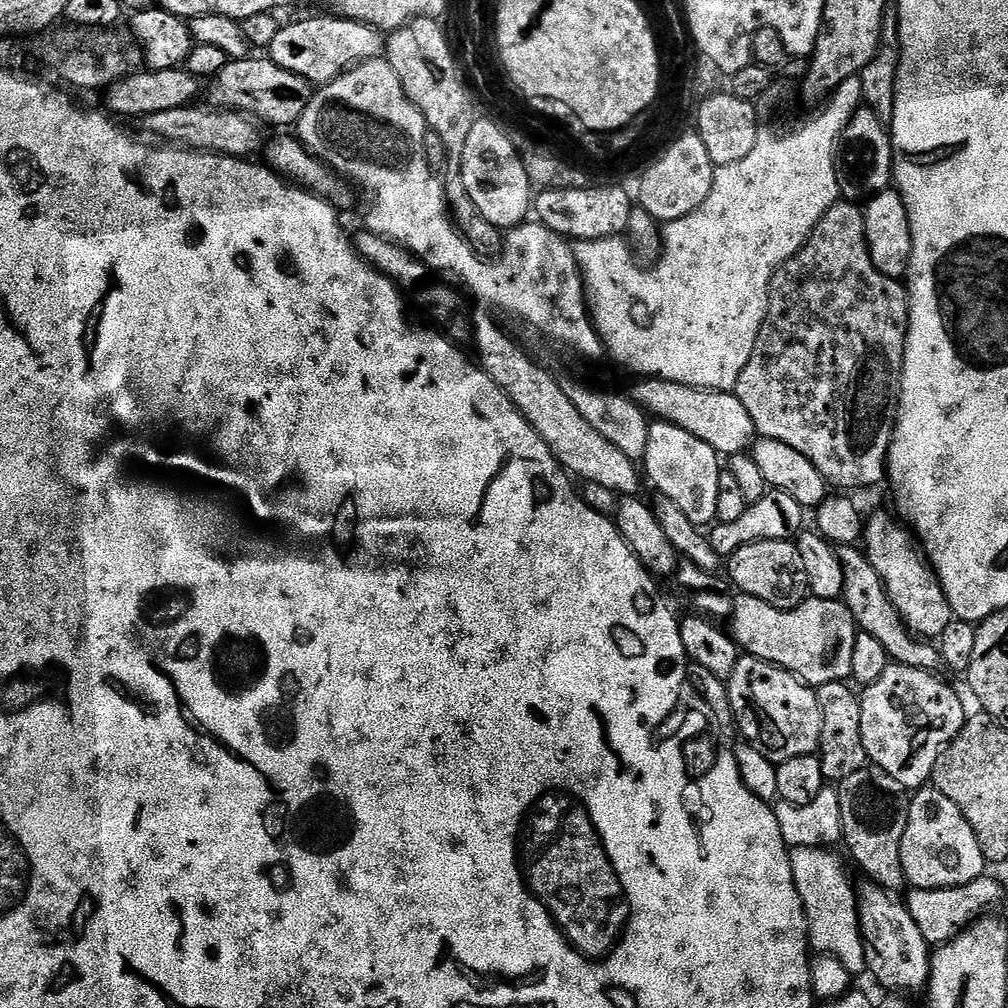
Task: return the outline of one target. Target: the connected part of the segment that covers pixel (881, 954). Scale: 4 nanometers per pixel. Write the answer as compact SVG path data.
M864 882L856 888L856 905L860 919L860 933L868 963L867 975L873 976L884 988L893 993L908 994L927 989L928 975L932 965L932 952L922 938L922 930L910 918L910 910L903 899L897 898L887 888Z

